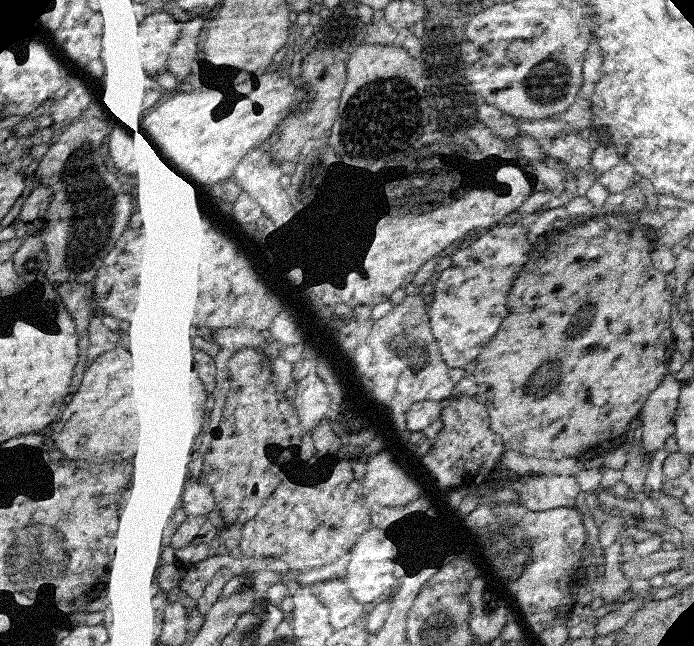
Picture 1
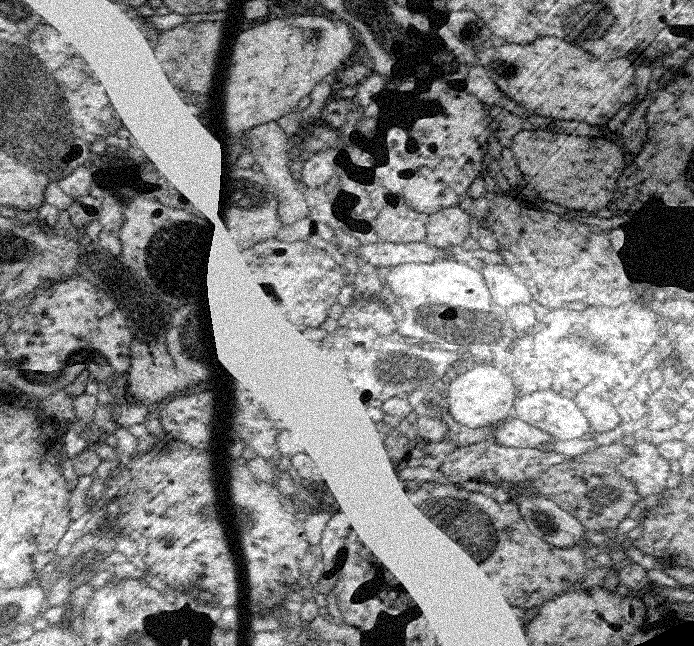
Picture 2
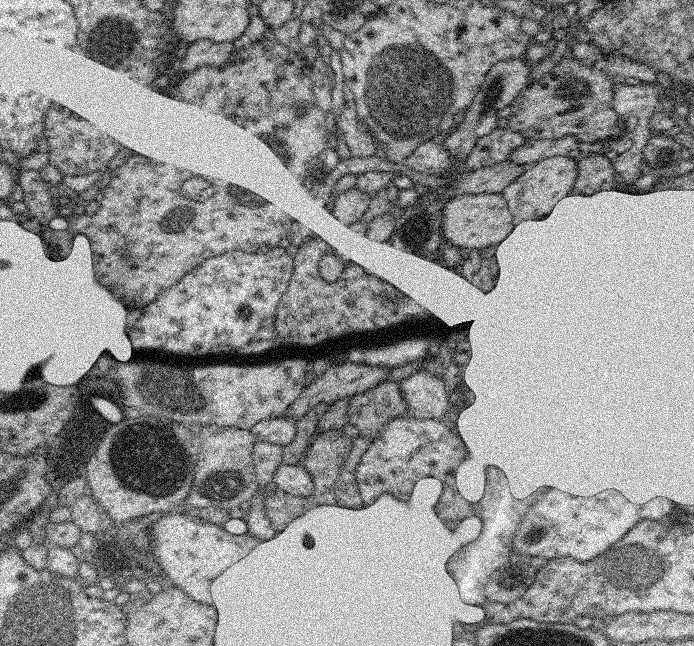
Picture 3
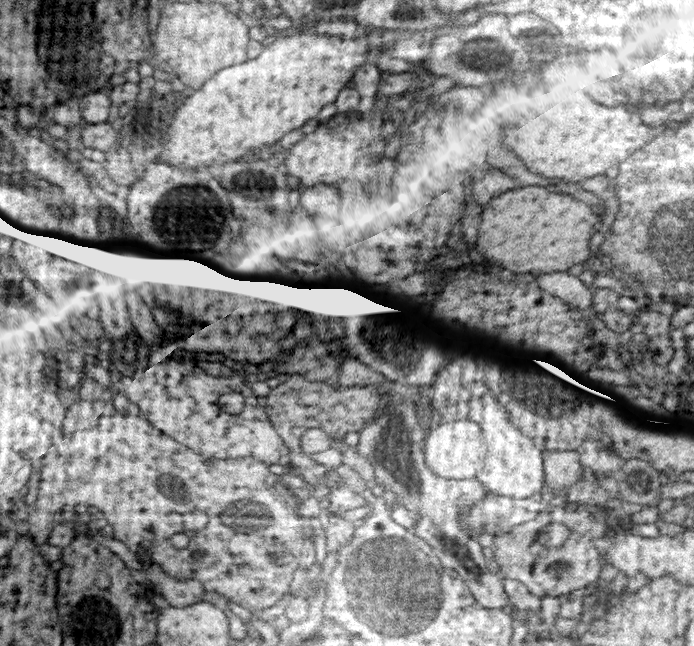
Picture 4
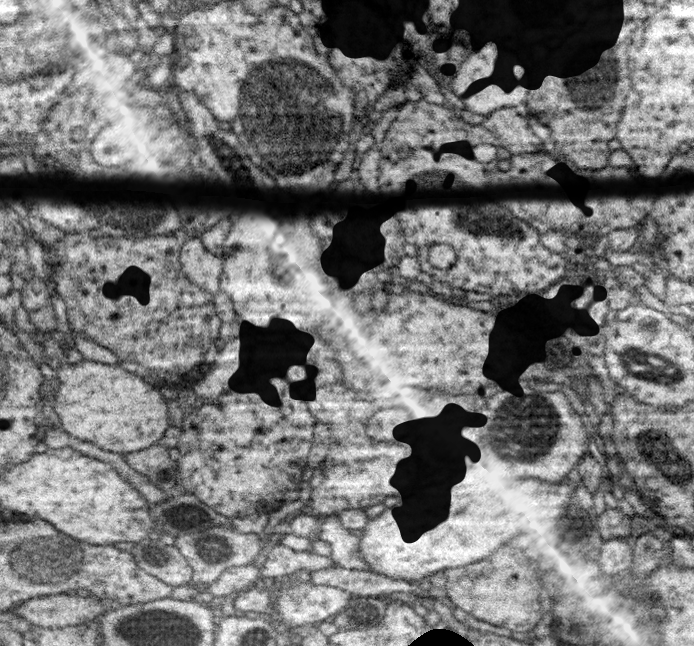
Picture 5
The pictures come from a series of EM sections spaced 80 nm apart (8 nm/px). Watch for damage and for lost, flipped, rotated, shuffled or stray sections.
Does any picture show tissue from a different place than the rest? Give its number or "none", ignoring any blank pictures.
none

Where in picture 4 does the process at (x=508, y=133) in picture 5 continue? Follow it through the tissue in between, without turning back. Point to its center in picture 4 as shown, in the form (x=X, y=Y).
(x=181, y=592)

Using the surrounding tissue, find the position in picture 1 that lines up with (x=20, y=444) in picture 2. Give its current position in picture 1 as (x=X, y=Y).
(x=632, y=111)

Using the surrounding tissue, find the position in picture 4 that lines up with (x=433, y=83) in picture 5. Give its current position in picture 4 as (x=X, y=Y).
(x=253, y=628)

